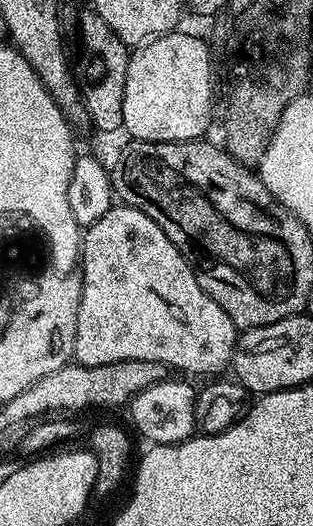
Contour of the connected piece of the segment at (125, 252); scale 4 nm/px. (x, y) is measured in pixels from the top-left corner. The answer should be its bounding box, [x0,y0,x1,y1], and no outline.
[74,204,238,376]

